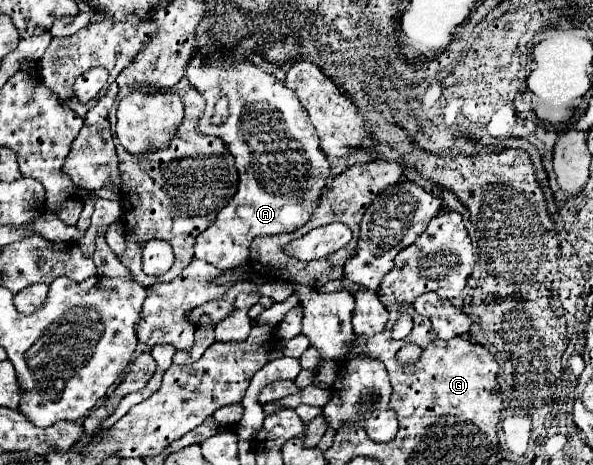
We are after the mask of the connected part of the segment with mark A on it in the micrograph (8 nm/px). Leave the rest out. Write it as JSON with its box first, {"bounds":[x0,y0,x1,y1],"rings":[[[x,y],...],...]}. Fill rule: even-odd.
{"bounds":[187,61,331,271],"rings":[[[205,61],[201,65],[189,65],[187,75],[189,79],[193,79],[193,83],[199,83],[199,91],[203,91],[203,97],[207,97],[207,107],[197,121],[197,131],[201,135],[217,135],[219,139],[223,139],[227,151],[235,157],[235,165],[239,171],[239,189],[235,197],[227,203],[227,207],[221,209],[215,223],[209,225],[201,233],[201,237],[197,237],[195,257],[215,265],[221,271],[235,269],[247,263],[249,245],[255,237],[293,233],[295,229],[303,227],[311,219],[317,201],[321,199],[321,193],[327,187],[331,165],[327,161],[325,151],[321,149],[317,131],[313,129],[305,109],[297,101],[297,95],[291,89],[287,89],[277,77],[265,73],[259,65],[253,65],[249,61],[239,61],[239,63],[231,63],[229,67],[217,67]],[[219,95],[229,95],[231,115],[223,125],[211,125],[209,119],[213,115],[213,107]]]}

